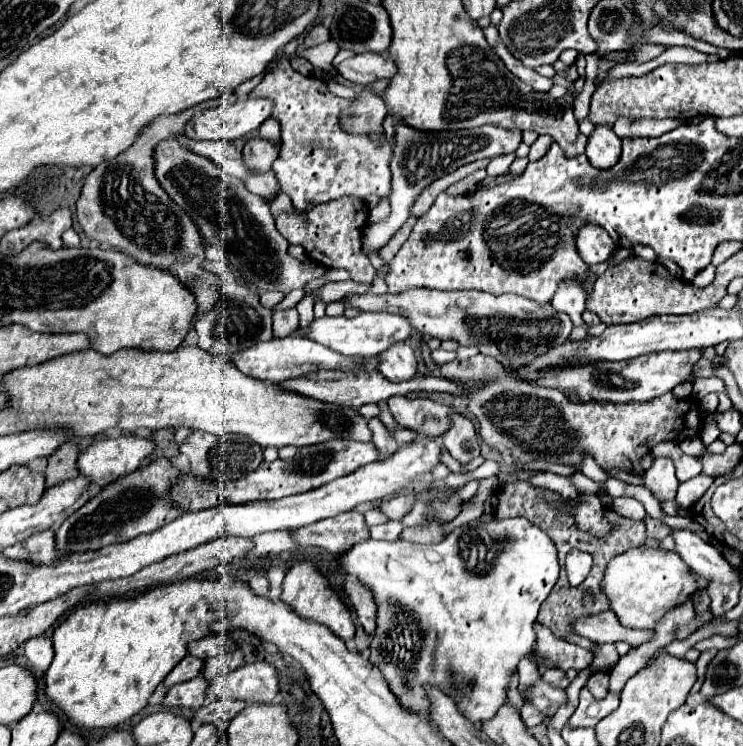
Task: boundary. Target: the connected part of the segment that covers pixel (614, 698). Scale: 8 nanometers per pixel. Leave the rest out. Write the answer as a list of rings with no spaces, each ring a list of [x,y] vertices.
[[[587,687],[579,693],[579,705],[569,719],[569,727],[595,727],[605,715],[615,711],[619,705],[619,695],[607,695],[605,699],[593,699]]]

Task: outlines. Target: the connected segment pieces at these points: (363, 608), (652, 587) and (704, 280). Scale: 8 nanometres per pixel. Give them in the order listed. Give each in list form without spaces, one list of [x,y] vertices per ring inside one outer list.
[[[347,579],[347,581],[343,583],[343,589],[347,591],[349,601],[351,601],[351,605],[353,605],[355,611],[357,611],[359,623],[361,623],[363,629],[371,635],[371,633],[375,631],[375,609],[377,609],[371,591],[369,591],[363,583],[357,583],[355,579]]]
[[[635,547],[617,555],[609,561],[601,585],[611,599],[611,609],[617,613],[621,625],[633,629],[657,625],[665,613],[689,601],[699,591],[695,573],[685,565],[685,561],[681,561],[677,551],[665,551],[659,547]]]
[[[707,265],[705,269],[701,269],[701,271],[695,273],[693,281],[695,281],[695,285],[709,285],[713,281],[713,277],[715,277],[715,267]]]

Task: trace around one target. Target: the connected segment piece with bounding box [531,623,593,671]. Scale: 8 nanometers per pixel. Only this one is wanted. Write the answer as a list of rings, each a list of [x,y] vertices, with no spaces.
[[[541,623],[535,625],[535,631],[537,631],[537,651],[531,655],[531,661],[535,665],[549,661],[555,665],[555,669],[561,669],[561,671],[567,671],[567,669],[581,671],[581,669],[589,667],[591,657],[593,657],[591,651],[587,651],[575,643],[557,639]]]

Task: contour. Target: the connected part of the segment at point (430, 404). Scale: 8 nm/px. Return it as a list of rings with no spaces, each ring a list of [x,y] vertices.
[[[391,397],[387,403],[399,427],[409,427],[433,437],[439,437],[449,429],[447,417],[452,413],[452,407],[427,398]]]

